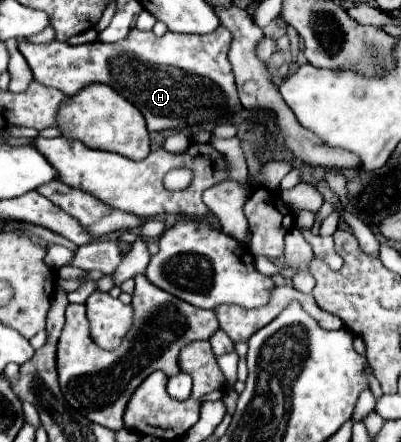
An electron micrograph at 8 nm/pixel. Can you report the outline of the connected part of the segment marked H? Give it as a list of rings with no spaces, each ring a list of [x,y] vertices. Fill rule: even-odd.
[[[219,25],[215,31],[207,33],[207,35],[187,35],[187,33],[171,33],[167,31],[163,37],[155,37],[153,31],[137,31],[137,29],[131,29],[131,33],[127,35],[127,39],[123,41],[117,41],[117,43],[101,43],[101,41],[95,41],[95,43],[85,43],[85,45],[69,45],[69,43],[61,43],[61,41],[51,41],[51,43],[29,43],[29,41],[21,41],[19,43],[19,51],[21,55],[25,57],[25,61],[29,63],[31,71],[33,71],[33,77],[35,81],[39,81],[41,85],[47,85],[47,87],[55,87],[67,95],[75,95],[79,93],[81,89],[85,89],[87,85],[93,85],[93,83],[103,83],[103,85],[109,85],[111,89],[115,89],[119,95],[123,95],[129,103],[133,103],[145,117],[147,121],[147,129],[149,133],[153,131],[165,131],[165,129],[185,129],[185,127],[193,127],[193,125],[201,125],[205,121],[219,121],[221,117],[223,119],[231,119],[233,115],[237,115],[237,105],[239,105],[239,111],[241,111],[241,103],[237,101],[237,89],[235,89],[235,77],[233,77],[233,69],[231,69],[231,63],[227,59],[227,53],[229,53],[229,43],[231,43],[231,31],[225,29],[223,25]]]

